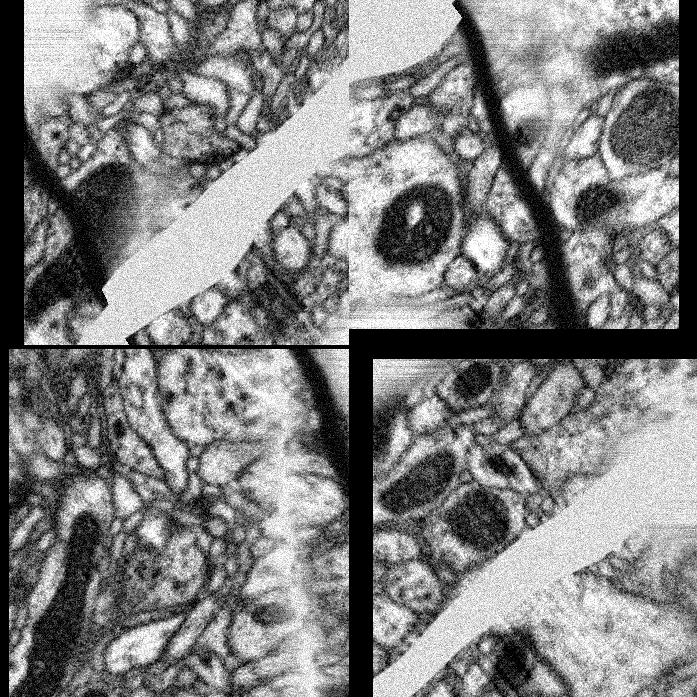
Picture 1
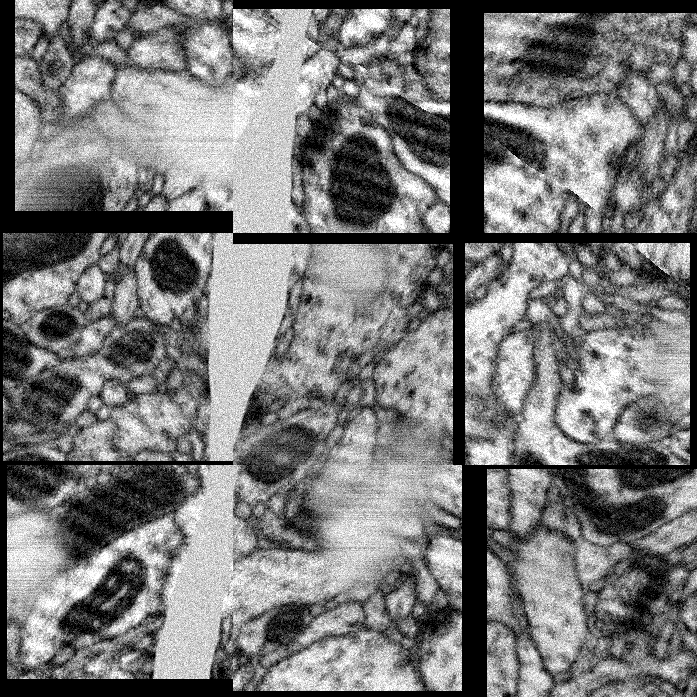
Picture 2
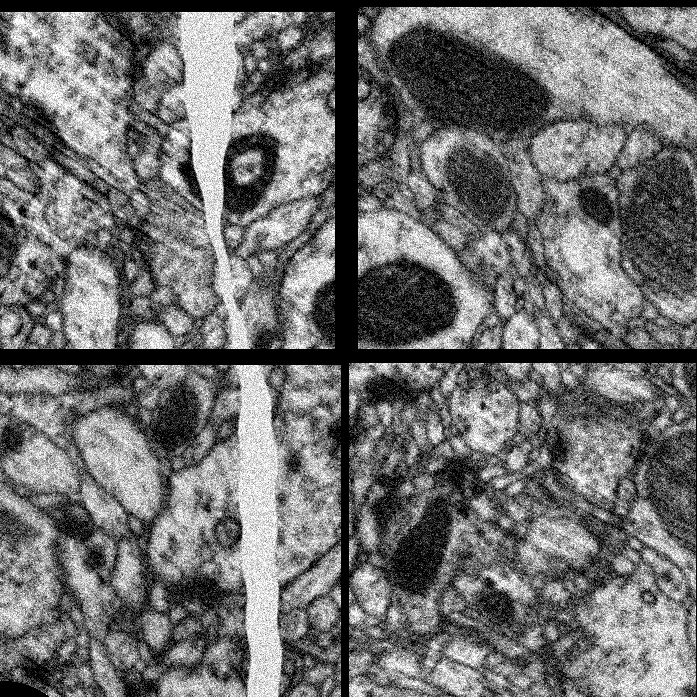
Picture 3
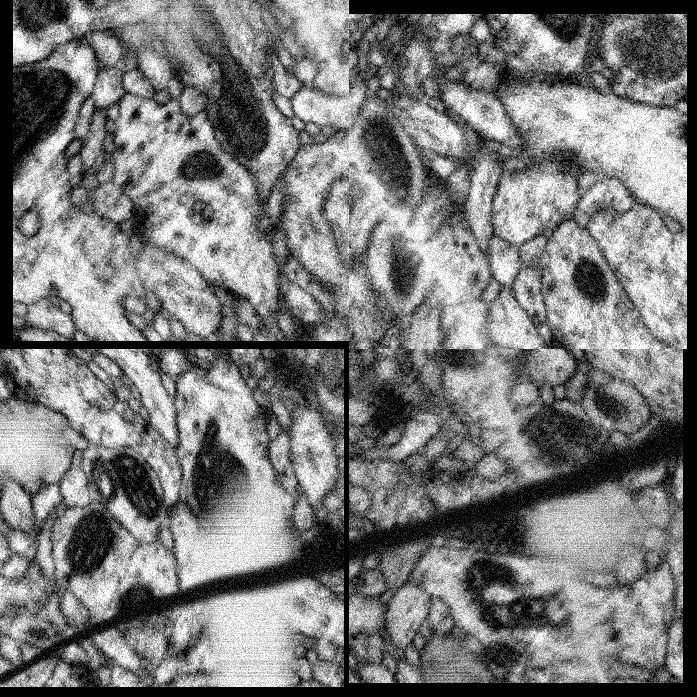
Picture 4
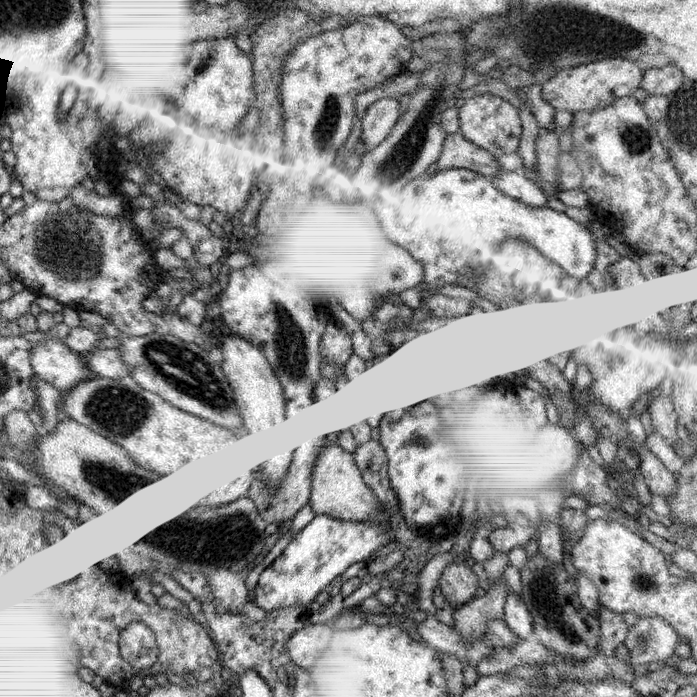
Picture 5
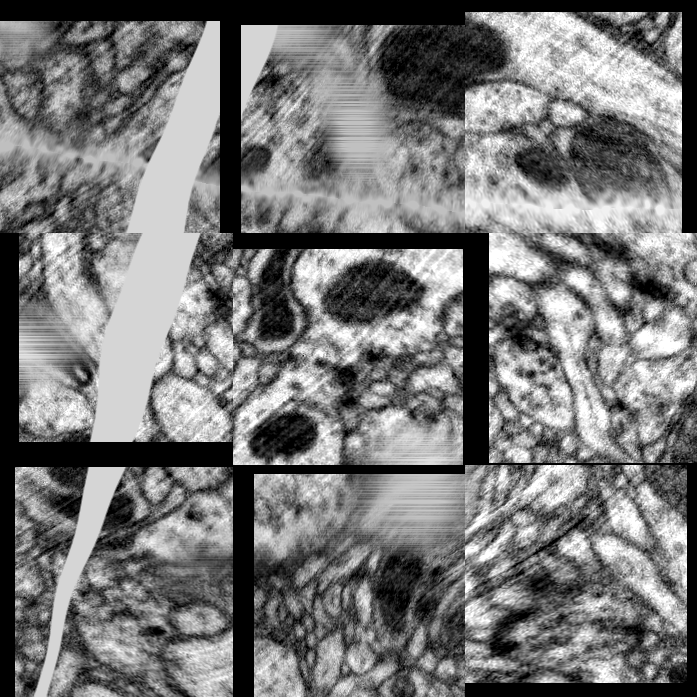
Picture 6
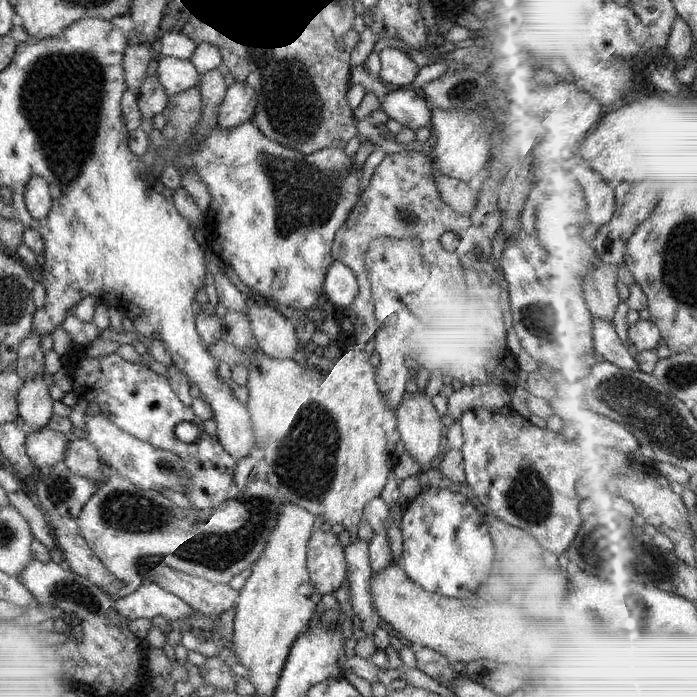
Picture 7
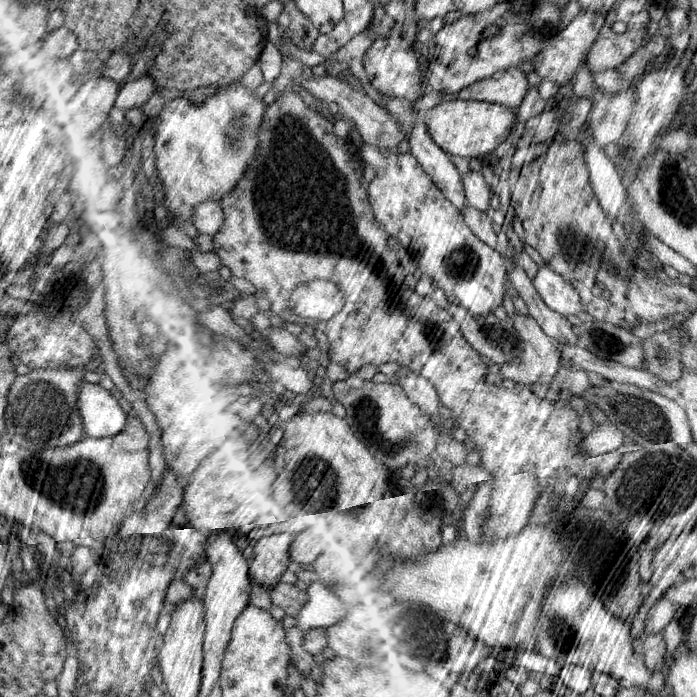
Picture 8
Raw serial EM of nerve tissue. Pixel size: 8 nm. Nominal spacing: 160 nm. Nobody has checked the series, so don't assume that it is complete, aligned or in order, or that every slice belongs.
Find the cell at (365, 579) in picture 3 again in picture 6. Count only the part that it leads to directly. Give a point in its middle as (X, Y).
(363, 596)

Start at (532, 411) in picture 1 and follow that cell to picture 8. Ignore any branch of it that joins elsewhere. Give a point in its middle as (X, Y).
(538, 364)

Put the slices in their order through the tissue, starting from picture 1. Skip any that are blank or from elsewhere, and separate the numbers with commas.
1, 8, 2, 7, 4, 5, 6, 3

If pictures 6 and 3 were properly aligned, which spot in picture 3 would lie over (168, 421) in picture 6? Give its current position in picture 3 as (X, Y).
(120, 481)

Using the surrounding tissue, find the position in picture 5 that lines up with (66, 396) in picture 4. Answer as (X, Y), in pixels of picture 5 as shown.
(92, 287)

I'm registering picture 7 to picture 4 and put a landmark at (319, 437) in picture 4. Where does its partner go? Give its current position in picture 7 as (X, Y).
(413, 374)

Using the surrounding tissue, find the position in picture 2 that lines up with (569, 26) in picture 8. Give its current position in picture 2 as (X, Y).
(70, 17)

